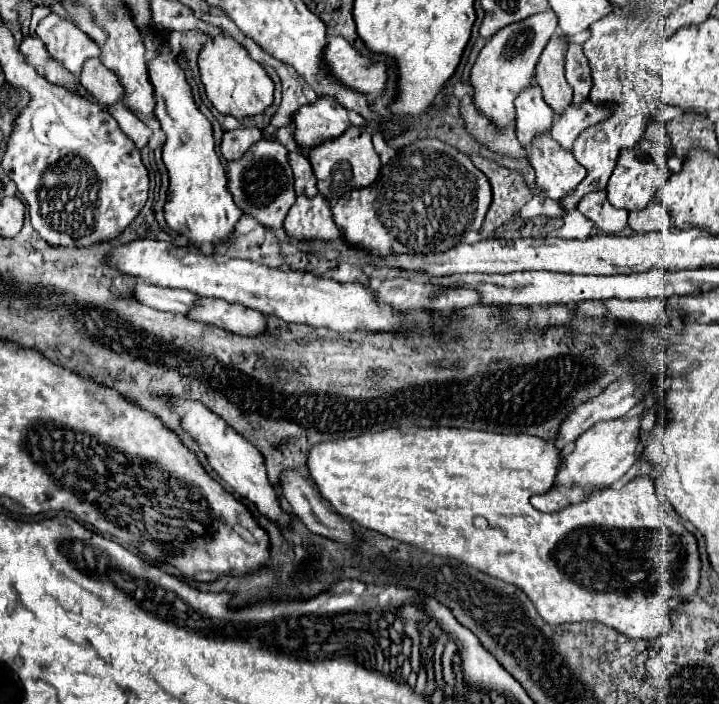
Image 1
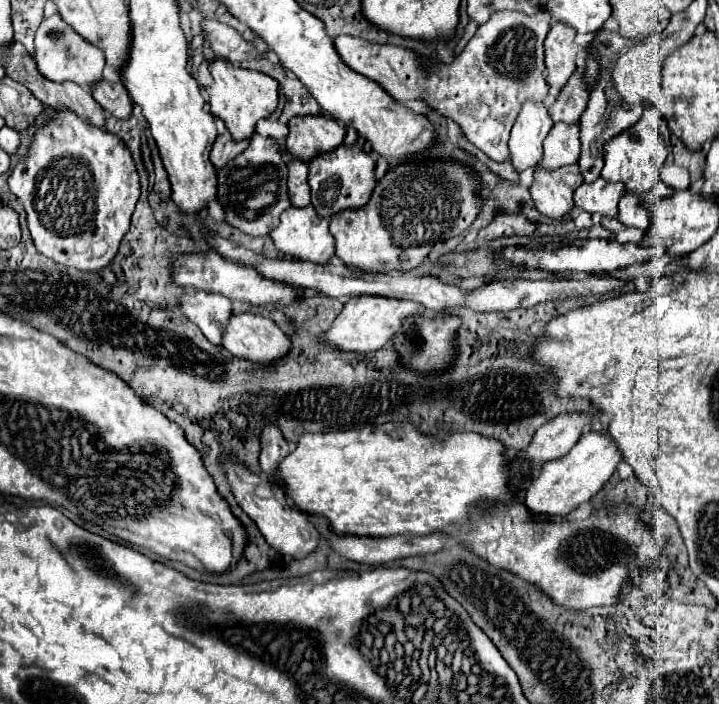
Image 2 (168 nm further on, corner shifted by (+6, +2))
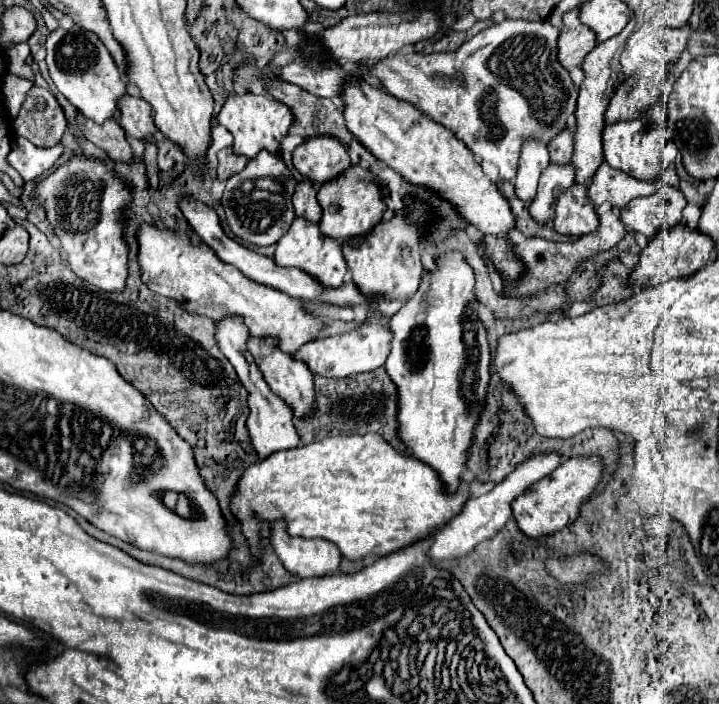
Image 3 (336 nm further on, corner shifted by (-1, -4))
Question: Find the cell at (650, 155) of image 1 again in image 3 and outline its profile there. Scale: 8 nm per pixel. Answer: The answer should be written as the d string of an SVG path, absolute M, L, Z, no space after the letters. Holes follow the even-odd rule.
M659 102L652 108L648 108L644 116L630 122L616 122L612 126L606 126L602 134L604 160L612 168L628 172L636 180L656 180L660 176L660 167L667 167L667 164L673 162L679 153L678 144L674 142L672 132L668 130L667 103L664 106Z

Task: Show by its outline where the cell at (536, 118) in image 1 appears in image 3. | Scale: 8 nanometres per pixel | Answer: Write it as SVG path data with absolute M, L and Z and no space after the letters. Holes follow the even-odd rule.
M530 138L522 144L520 162L518 162L518 174L514 178L516 196L524 202L530 202L534 198L534 192L538 188L538 178L550 164L548 148L542 140Z

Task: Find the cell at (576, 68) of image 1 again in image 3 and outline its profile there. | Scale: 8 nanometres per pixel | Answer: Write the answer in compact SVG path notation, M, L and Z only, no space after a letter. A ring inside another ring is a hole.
M566 128L558 136L554 136L548 144L548 152L550 152L550 162L560 162L560 164L570 162L574 152L574 130Z

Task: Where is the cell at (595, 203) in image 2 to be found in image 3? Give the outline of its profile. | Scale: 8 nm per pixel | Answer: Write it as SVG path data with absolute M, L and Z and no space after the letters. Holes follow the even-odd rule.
M602 162L588 186L588 198L594 206L610 202L612 208L620 210L630 200L638 196L648 196L650 192L654 192L654 188L654 182L632 180L632 176L626 176L624 172L618 172L610 168L606 162Z

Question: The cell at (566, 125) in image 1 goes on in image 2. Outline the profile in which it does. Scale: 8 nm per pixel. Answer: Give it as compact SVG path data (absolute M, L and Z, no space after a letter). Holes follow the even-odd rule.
M557 124L551 128L549 136L543 142L545 154L539 168L557 170L561 166L577 164L581 156L581 142L579 142L579 126Z

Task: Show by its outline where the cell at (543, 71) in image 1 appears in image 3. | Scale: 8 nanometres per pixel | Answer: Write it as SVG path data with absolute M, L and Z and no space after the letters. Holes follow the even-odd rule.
M578 8L564 14L564 26L558 36L558 60L564 68L582 66L582 60L594 50L596 36L578 20Z

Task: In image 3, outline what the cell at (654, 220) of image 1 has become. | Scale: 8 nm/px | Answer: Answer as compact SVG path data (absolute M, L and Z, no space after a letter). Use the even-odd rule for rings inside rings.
M662 184L652 196L634 198L626 208L620 210L620 220L626 230L642 232L648 238L658 230L672 228L680 222L686 198L678 188ZM670 202L670 204L668 204Z

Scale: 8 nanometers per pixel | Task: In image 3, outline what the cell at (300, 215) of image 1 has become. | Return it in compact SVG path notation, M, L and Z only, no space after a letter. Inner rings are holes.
M296 218L292 222L290 230L278 240L278 248L274 252L274 262L278 262L278 266L302 268L304 272L316 276L322 284L334 286L334 288L344 282L344 274L346 274L346 260L342 256L340 242L330 236L324 236L316 222L310 222L304 218Z

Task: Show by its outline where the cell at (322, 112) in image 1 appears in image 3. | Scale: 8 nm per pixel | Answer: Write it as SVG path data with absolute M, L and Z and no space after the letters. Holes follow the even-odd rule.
M314 136L310 140L304 140L294 150L292 160L294 168L314 184L324 184L350 166L346 146L340 144L336 136Z

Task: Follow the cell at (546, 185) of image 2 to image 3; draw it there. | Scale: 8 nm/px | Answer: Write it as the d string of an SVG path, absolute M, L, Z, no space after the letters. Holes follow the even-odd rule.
M572 184L556 202L554 230L568 236L584 236L594 232L598 226L598 216L586 200L588 184Z

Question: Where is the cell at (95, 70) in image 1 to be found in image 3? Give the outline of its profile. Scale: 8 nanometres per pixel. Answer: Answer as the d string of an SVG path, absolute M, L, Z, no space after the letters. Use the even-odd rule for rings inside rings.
M124 94L122 98L118 98L118 112L120 112L118 122L130 138L144 140L148 134L156 132L152 120L152 108L146 100Z

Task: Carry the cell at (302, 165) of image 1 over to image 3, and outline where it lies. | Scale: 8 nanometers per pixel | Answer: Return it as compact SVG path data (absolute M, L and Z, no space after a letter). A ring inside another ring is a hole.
M304 178L298 186L296 186L296 192L292 196L292 202L294 202L294 210L296 210L296 216L302 216L310 222L318 222L320 216L322 216L322 208L316 200L316 186Z

